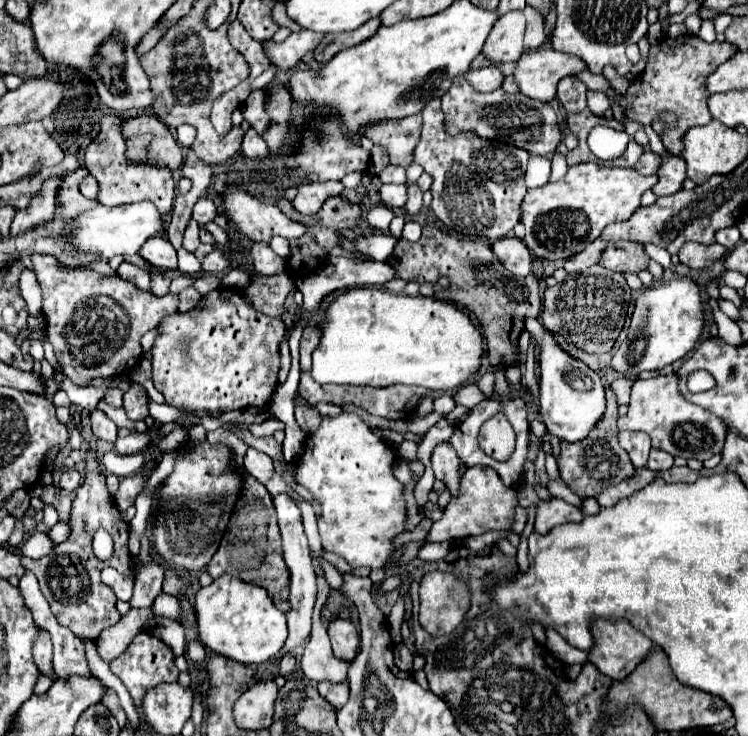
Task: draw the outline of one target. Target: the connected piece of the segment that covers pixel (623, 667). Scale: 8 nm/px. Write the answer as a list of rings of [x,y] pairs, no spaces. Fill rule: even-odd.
[[[597,618],[591,622],[591,634],[593,634],[593,646],[587,652],[587,658],[591,664],[597,666],[601,674],[609,676],[611,680],[623,680],[625,676],[629,676],[631,670],[635,670],[635,664],[641,662],[653,648],[653,642],[647,636],[643,636],[643,632],[635,630],[627,620],[613,622],[613,620]]]

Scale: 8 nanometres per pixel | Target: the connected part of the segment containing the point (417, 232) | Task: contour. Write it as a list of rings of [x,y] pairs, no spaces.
[[[409,220],[409,222],[405,224],[403,238],[405,238],[405,240],[411,240],[411,242],[417,242],[417,240],[421,238],[421,226],[419,226],[415,220]]]

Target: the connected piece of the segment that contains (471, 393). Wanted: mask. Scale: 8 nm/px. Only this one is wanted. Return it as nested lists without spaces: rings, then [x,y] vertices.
[[[475,382],[467,384],[463,390],[457,390],[453,398],[457,404],[463,404],[463,406],[477,406],[479,402],[487,400],[487,396],[479,390],[479,386]]]

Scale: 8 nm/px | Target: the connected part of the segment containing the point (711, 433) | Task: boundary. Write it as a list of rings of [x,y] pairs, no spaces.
[[[673,372],[669,376],[657,376],[651,380],[637,380],[631,388],[631,402],[627,416],[619,418],[619,430],[629,432],[647,432],[653,440],[653,448],[665,450],[671,456],[695,458],[695,460],[709,460],[715,454],[721,454],[727,426],[715,414],[709,414],[697,404],[691,404],[683,398],[677,388],[679,376]]]

